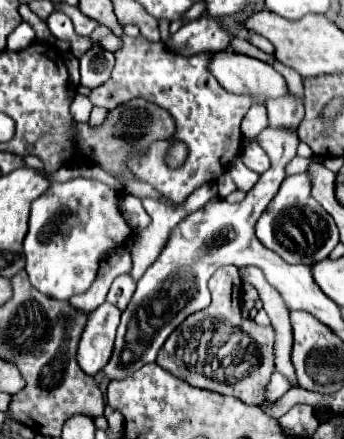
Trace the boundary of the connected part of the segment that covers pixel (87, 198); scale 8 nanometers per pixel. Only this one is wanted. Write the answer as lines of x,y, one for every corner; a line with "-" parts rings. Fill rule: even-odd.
75,178
63,184
51,184
43,196
39,196
31,204
31,218
29,218
29,232
25,236
25,258
27,258
27,274
31,284
57,300
69,300
75,294
83,294
97,276
99,262
105,254
131,236
131,228
125,224
125,218
119,212
119,198
113,188
103,182

